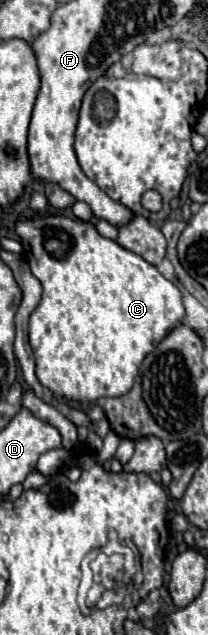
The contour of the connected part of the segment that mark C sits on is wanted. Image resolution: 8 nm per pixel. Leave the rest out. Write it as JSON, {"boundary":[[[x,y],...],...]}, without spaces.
{"boundary":[[[48,215],[48,217],[36,219],[36,221],[20,223],[18,225],[18,235],[22,239],[24,257],[28,259],[30,271],[42,283],[42,299],[36,305],[36,309],[32,311],[30,323],[28,323],[28,327],[30,327],[30,345],[32,345],[34,359],[36,359],[36,377],[38,377],[38,381],[44,387],[48,387],[52,393],[56,393],[56,395],[60,395],[60,397],[64,397],[68,401],[82,403],[82,405],[88,405],[88,403],[96,401],[98,397],[120,397],[120,395],[128,393],[132,383],[134,383],[134,377],[138,373],[138,367],[144,361],[144,357],[162,341],[162,337],[172,327],[176,327],[176,323],[180,323],[184,319],[184,305],[182,305],[182,299],[180,299],[178,285],[164,279],[162,273],[154,265],[144,261],[138,253],[132,253],[132,251],[120,247],[116,241],[102,237],[92,221],[70,219],[70,217],[64,217],[64,215]]]}

